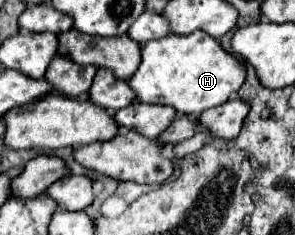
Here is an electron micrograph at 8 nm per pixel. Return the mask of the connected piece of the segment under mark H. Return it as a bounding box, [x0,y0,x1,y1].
[127,30,245,114]

